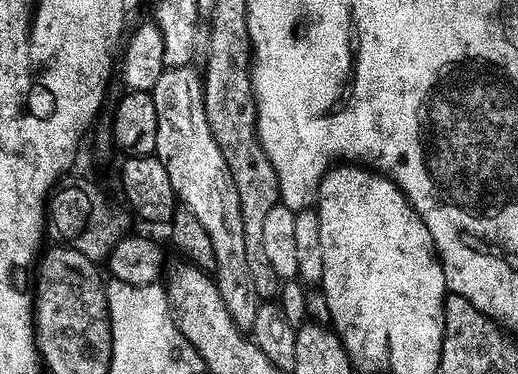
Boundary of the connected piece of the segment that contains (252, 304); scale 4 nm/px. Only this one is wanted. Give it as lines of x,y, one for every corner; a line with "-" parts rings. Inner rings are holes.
189,66
167,68
152,86
151,93
155,100
157,113
157,148
155,157
167,168
167,176
171,176
171,188
178,201
191,212
195,212
203,228
207,228
207,236
211,236
211,244
215,244
215,281
219,296
223,296
223,304
227,304
227,312
231,312
231,320
242,332
252,331
259,299
255,292
255,284
247,272
247,252
243,248
243,216
239,212
239,192
235,192
235,180
231,180
231,172
227,168
227,160
223,160
223,152
219,152
219,144
215,144
215,136
211,136
211,128
207,124
205,111
205,91
203,78

